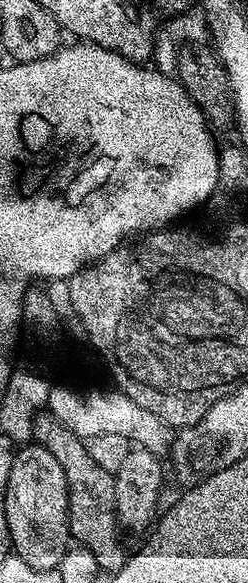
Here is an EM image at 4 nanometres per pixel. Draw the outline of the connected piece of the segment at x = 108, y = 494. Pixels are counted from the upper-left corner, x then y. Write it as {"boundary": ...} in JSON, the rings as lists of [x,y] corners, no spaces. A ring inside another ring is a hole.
{"boundary":[[[48,411],[38,412],[33,419],[32,440],[42,445],[55,459],[59,459],[59,467],[63,467],[63,475],[67,475],[67,491],[69,492],[69,535],[74,542],[81,537],[81,533],[89,533],[93,525],[89,521],[118,521],[111,503],[115,499],[114,474],[103,471],[95,459],[87,452],[85,441],[79,435],[73,434],[59,420]],[[97,501],[105,501],[100,505]]]}

